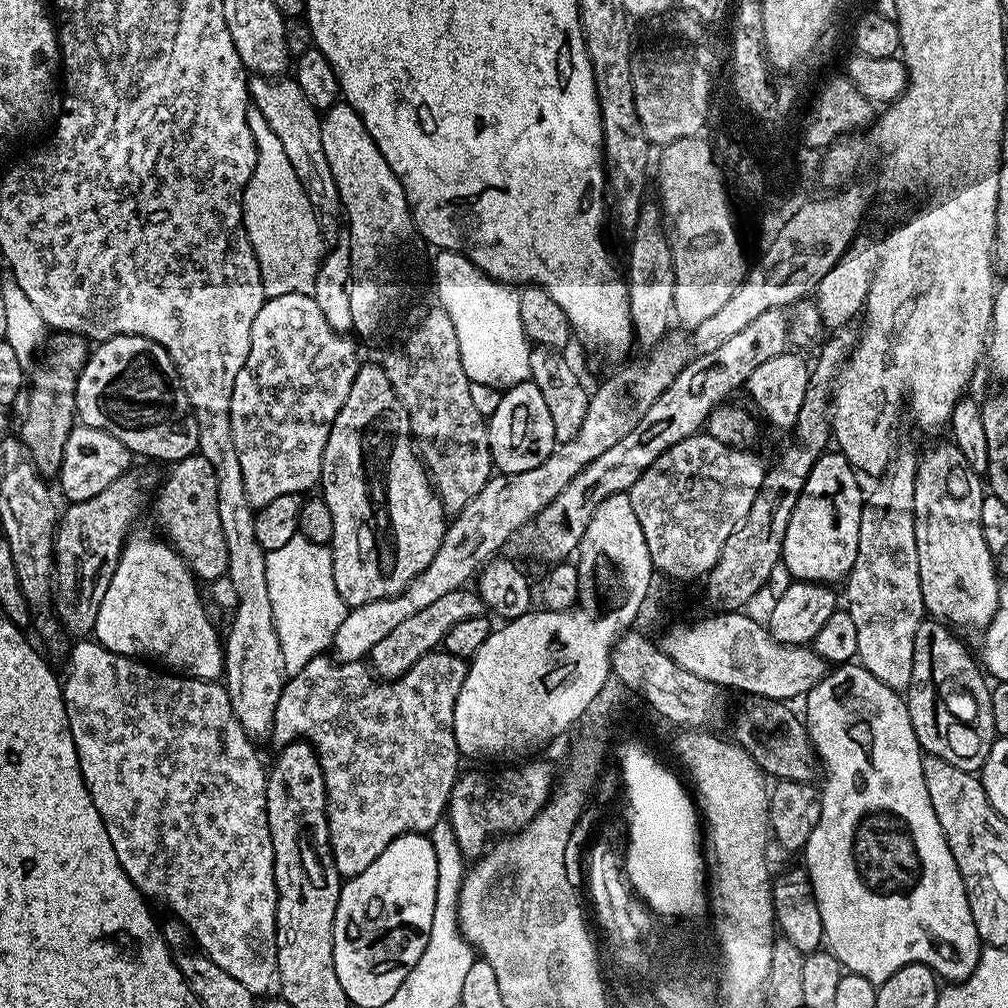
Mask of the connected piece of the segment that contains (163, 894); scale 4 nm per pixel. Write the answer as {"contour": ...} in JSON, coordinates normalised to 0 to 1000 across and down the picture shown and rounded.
{"contour":[[[83,633],[66,648],[67,668],[63,668],[63,699],[67,709],[69,728],[73,732],[73,740],[77,744],[77,756],[81,764],[81,772],[89,784],[89,792],[93,800],[97,800],[97,808],[105,819],[105,827],[109,827],[109,835],[113,835],[113,847],[117,847],[117,855],[121,855],[121,863],[133,876],[136,882],[148,894],[164,893],[167,901],[190,924],[195,933],[197,943],[206,948],[228,970],[236,970],[244,982],[251,986],[259,986],[266,979],[275,975],[274,967],[274,900],[276,899],[276,883],[272,875],[272,839],[266,822],[264,808],[264,776],[266,768],[264,758],[258,755],[254,747],[255,739],[249,730],[240,724],[236,712],[232,708],[232,700],[228,696],[228,688],[221,678],[214,675],[192,675],[178,669],[168,669],[139,653],[113,649],[96,639],[94,634]]]}

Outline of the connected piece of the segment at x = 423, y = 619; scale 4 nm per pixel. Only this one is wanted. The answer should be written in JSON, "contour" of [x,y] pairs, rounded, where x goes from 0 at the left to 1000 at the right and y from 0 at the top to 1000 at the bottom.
{"contour":[[[461,581],[454,585],[446,585],[446,589],[438,589],[435,597],[415,605],[415,609],[407,609],[403,617],[397,618],[392,625],[387,625],[387,629],[383,629],[383,633],[379,633],[379,637],[375,637],[375,641],[369,643],[368,666],[382,676],[401,671],[407,665],[407,661],[415,657],[415,653],[419,653],[424,647],[434,646],[439,640],[442,625],[446,625],[446,621],[452,621],[462,613],[481,610],[481,607],[476,588],[467,582]]]}

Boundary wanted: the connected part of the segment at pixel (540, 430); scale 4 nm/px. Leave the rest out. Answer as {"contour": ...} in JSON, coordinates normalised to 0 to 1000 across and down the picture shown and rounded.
{"contour":[[[523,375],[499,390],[493,407],[484,417],[484,434],[489,461],[497,469],[530,466],[530,462],[546,454],[554,439],[550,431],[550,419],[546,416],[546,406],[542,404],[534,383],[530,383],[527,376]]]}

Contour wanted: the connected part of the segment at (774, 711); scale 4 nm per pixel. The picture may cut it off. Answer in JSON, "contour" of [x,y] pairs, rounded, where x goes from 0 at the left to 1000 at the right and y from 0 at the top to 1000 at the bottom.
{"contour":[[[742,690],[730,710],[730,730],[734,741],[750,754],[750,759],[771,775],[787,774],[801,778],[812,770],[812,751],[798,715],[785,706],[781,697],[761,694],[759,690]]]}

